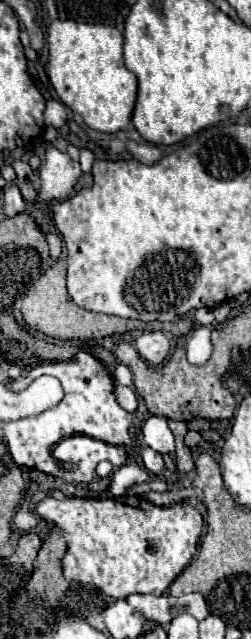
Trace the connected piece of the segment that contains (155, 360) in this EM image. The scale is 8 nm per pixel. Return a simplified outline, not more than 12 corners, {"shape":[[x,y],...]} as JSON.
{"shape":[[144,332],[136,340],[140,356],[162,364],[170,354],[164,332]]}

